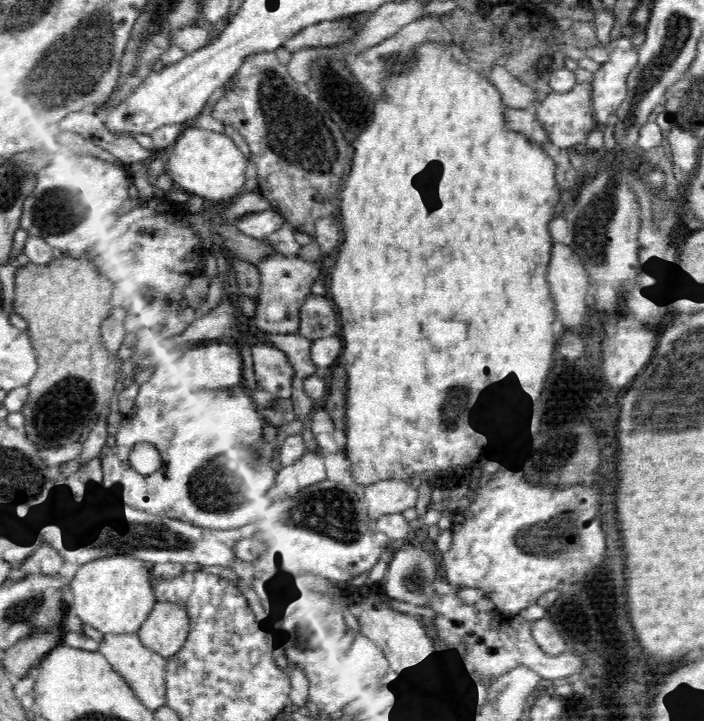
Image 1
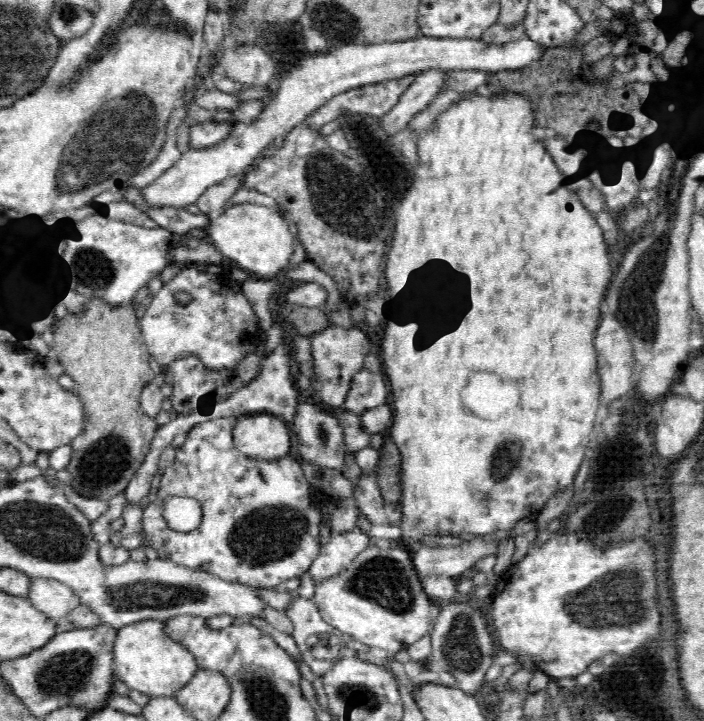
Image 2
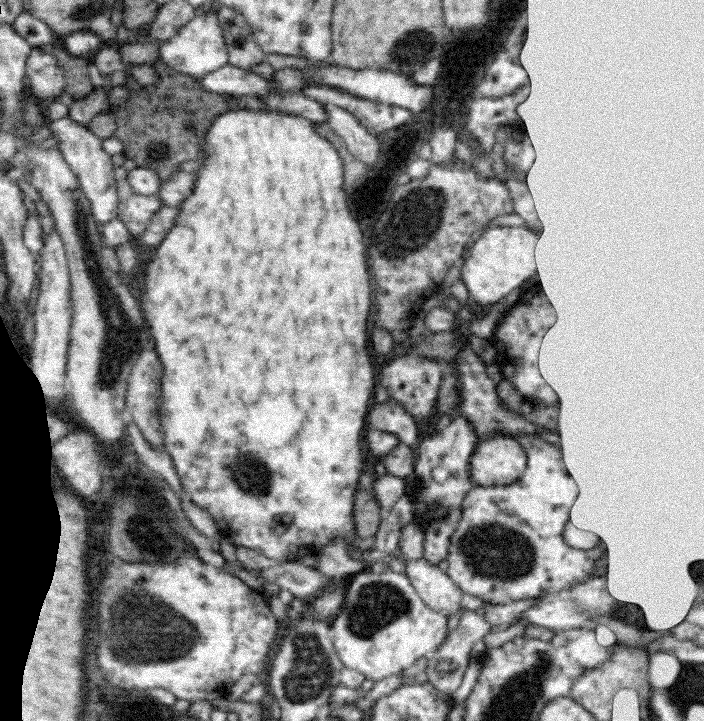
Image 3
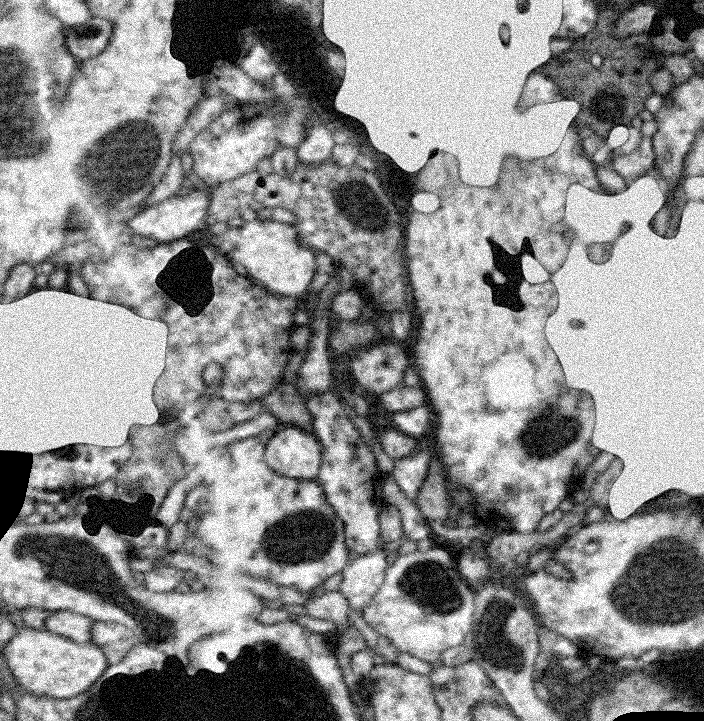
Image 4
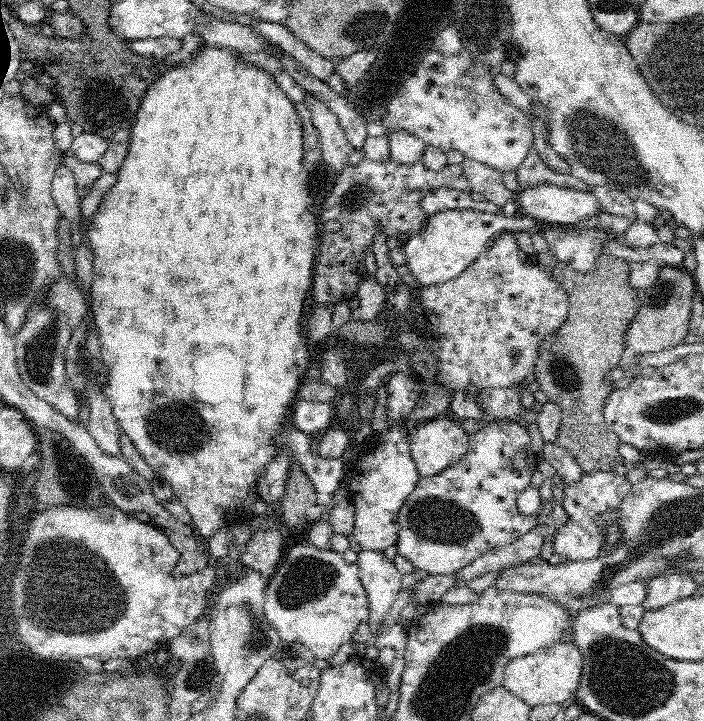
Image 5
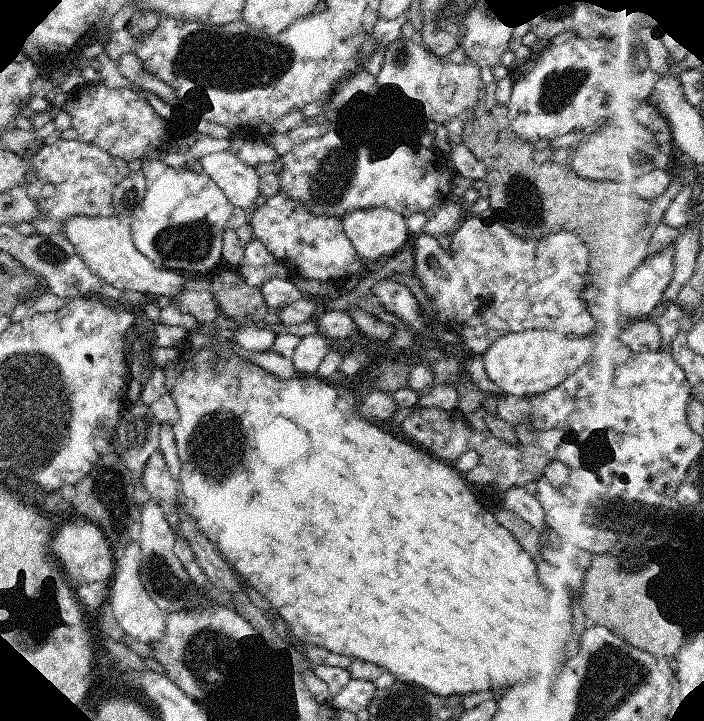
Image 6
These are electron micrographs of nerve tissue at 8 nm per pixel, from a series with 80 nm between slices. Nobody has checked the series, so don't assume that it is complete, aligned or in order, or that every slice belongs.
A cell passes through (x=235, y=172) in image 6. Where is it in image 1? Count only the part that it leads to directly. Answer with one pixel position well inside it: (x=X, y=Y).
(x=309, y=470)

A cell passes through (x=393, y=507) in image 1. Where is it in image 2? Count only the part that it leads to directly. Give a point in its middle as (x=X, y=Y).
(x=451, y=562)

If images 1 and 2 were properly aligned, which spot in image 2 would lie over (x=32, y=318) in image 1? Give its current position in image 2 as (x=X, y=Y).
(x=72, y=378)

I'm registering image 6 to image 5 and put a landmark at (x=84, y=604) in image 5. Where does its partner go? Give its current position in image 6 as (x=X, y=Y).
(x=22, y=384)

